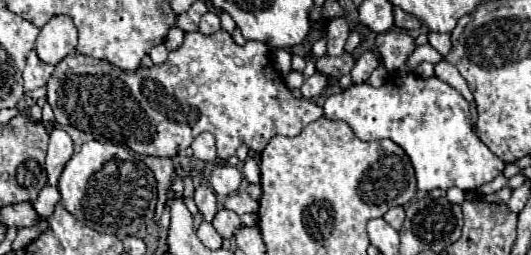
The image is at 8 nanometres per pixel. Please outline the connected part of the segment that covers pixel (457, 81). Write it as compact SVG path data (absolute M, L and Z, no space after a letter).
M444 59L444 61L440 61L434 66L434 71L435 76L454 87L468 102L474 101L466 80L452 64Z

